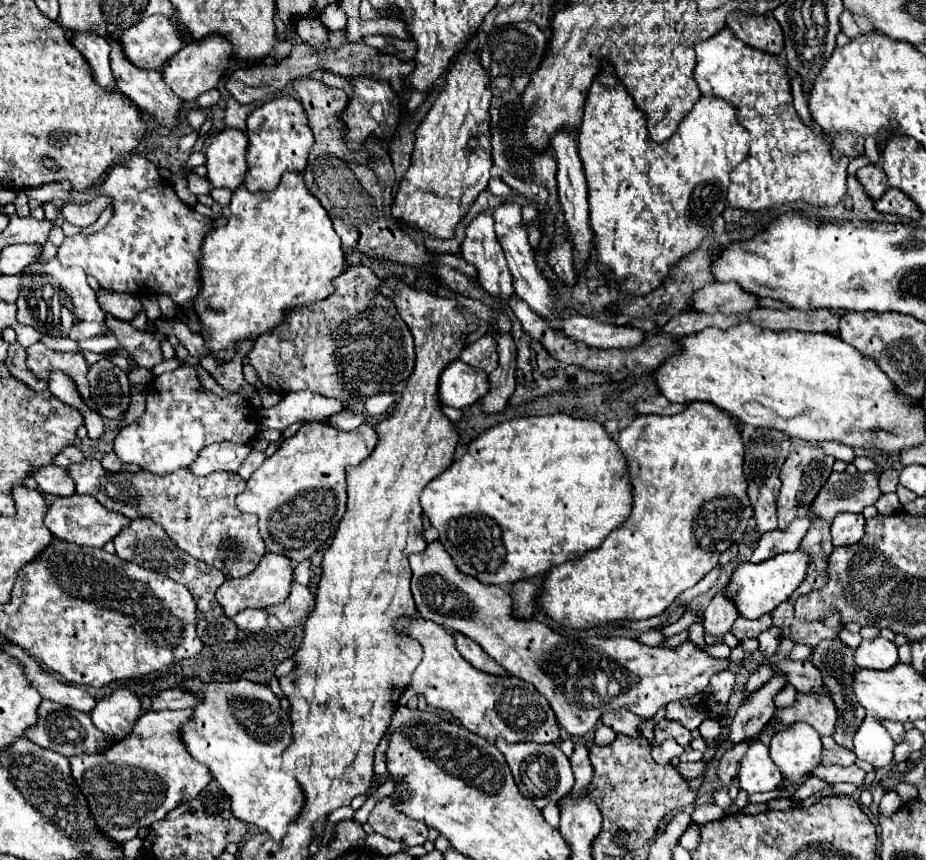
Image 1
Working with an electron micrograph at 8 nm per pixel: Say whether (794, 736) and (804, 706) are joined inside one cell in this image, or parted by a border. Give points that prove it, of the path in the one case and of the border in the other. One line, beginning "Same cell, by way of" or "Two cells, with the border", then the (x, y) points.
Two cells, with the border (773, 733), (794, 726), (795, 723), (803, 722), (813, 727), (822, 738)

